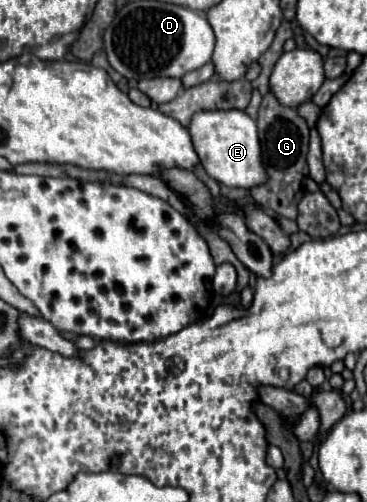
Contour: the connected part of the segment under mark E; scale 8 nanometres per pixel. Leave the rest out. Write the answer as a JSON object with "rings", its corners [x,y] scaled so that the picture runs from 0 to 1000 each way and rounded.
{"rings":[[[542,221],[515,249],[515,269],[553,337],[586,361],[629,376],[684,376],[689,369],[722,365],[700,245],[668,221]]]}

